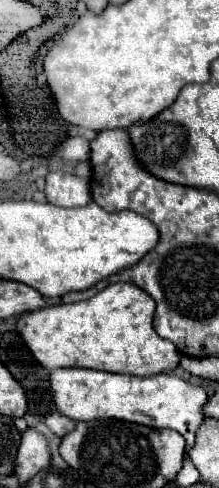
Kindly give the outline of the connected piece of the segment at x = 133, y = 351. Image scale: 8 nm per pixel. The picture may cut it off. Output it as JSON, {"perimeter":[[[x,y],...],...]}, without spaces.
{"perimeter":[[[111,284],[89,300],[47,306],[23,314],[17,328],[37,358],[47,368],[93,368],[129,376],[151,376],[173,370],[181,354],[173,342],[159,338],[153,330],[155,300],[133,284]]]}

